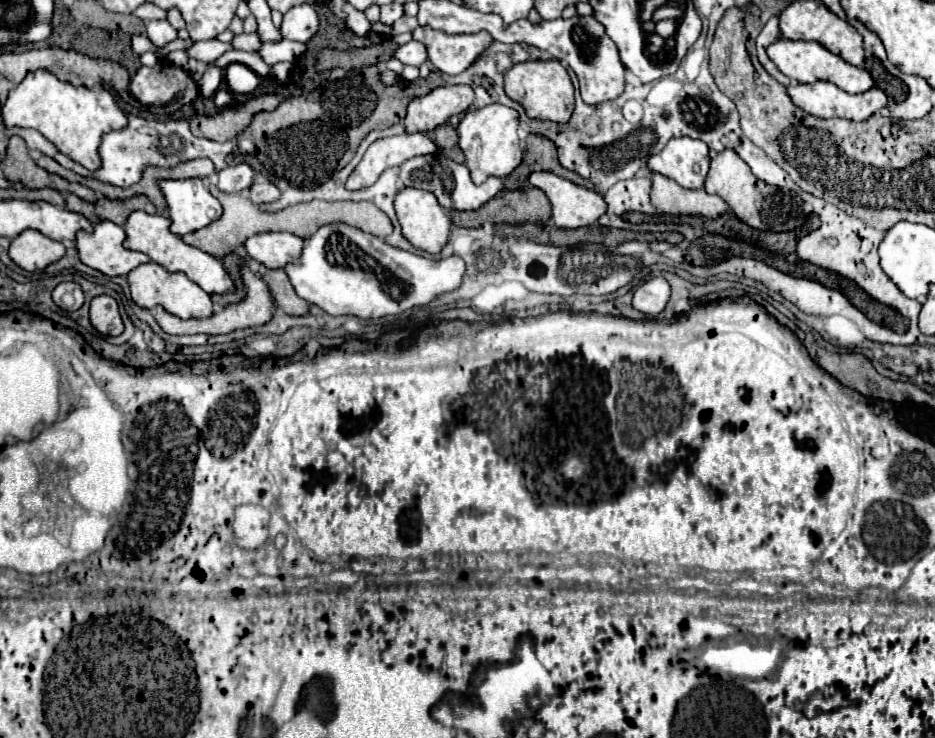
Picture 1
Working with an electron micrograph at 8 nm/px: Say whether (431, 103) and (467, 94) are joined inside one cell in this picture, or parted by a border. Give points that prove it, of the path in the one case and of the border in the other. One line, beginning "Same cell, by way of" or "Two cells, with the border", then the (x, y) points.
Same cell, by way of (452, 90)

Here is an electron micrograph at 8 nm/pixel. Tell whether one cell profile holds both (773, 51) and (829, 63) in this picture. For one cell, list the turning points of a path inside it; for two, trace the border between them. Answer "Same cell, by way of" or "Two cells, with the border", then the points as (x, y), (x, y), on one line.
Same cell, by way of (791, 57), (808, 65)

